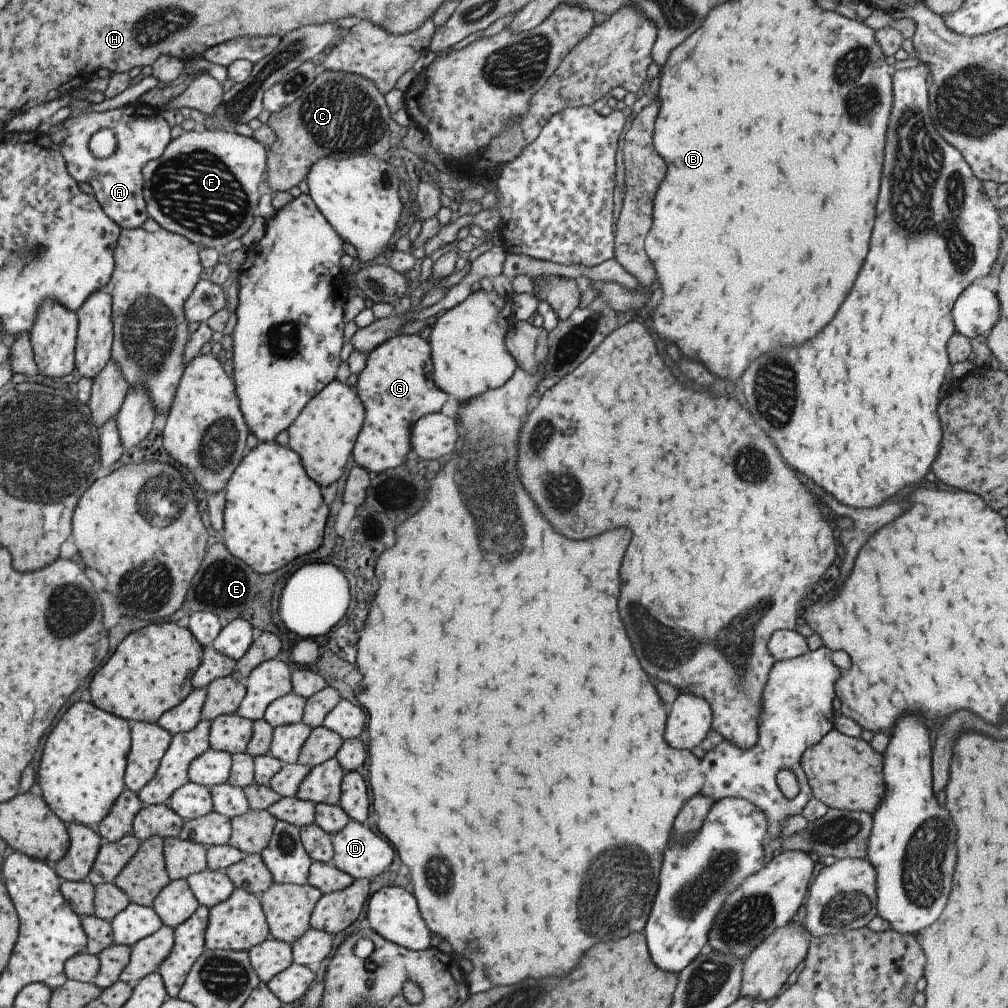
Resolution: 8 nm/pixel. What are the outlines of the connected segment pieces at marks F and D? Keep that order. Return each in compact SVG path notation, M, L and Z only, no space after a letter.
M199 129L185 131L171 139L164 151L143 165L142 193L146 213L161 228L184 236L199 248L220 250L231 240L241 238L257 216L256 203L266 171L266 150L261 143L234 131Z
M353 819L331 836L333 856L331 864L337 867L341 872L348 874L353 880L369 879L385 872L388 866L393 862L393 850L389 844L381 838L375 836L369 827L358 823Z

